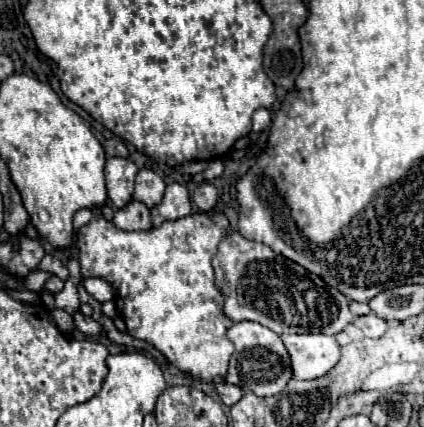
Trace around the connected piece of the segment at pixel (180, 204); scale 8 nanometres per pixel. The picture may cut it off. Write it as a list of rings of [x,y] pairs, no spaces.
[[[173,182],[173,184],[167,184],[165,196],[163,196],[161,204],[157,204],[151,210],[151,216],[153,216],[153,224],[159,226],[165,220],[183,218],[189,212],[191,212],[191,200],[189,200],[187,186],[179,184],[179,182]]]

